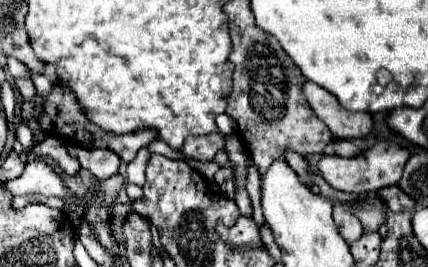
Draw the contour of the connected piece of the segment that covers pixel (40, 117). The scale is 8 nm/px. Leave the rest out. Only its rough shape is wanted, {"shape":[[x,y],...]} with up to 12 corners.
{"shape":[[57,81],[47,97],[21,101],[23,121],[85,149],[105,147],[129,163],[157,139],[91,123],[75,93]]}

